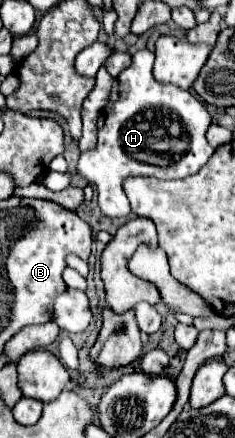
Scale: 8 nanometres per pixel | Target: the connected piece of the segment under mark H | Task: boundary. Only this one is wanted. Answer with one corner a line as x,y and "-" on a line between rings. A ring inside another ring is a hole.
143,49
131,55
131,65
119,73
119,77
113,83
111,89
111,103
105,107
105,119
99,121
99,131
97,131
97,147
95,151
81,155
77,171
87,179
87,183
95,185
97,191
97,203
103,215
111,219
125,219
131,215
131,205
129,199
123,191
125,177
137,177
137,175
147,175
147,177
157,177
157,179
185,179
195,173
209,161
213,155
213,147
205,139
205,131
211,123
211,115
199,103
189,91
183,91
175,85
161,85
153,79
151,75
153,67
153,53

